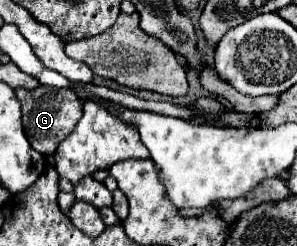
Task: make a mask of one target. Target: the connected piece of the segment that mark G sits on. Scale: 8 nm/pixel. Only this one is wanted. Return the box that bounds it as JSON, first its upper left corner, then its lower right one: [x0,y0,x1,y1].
[16,86,82,150]

